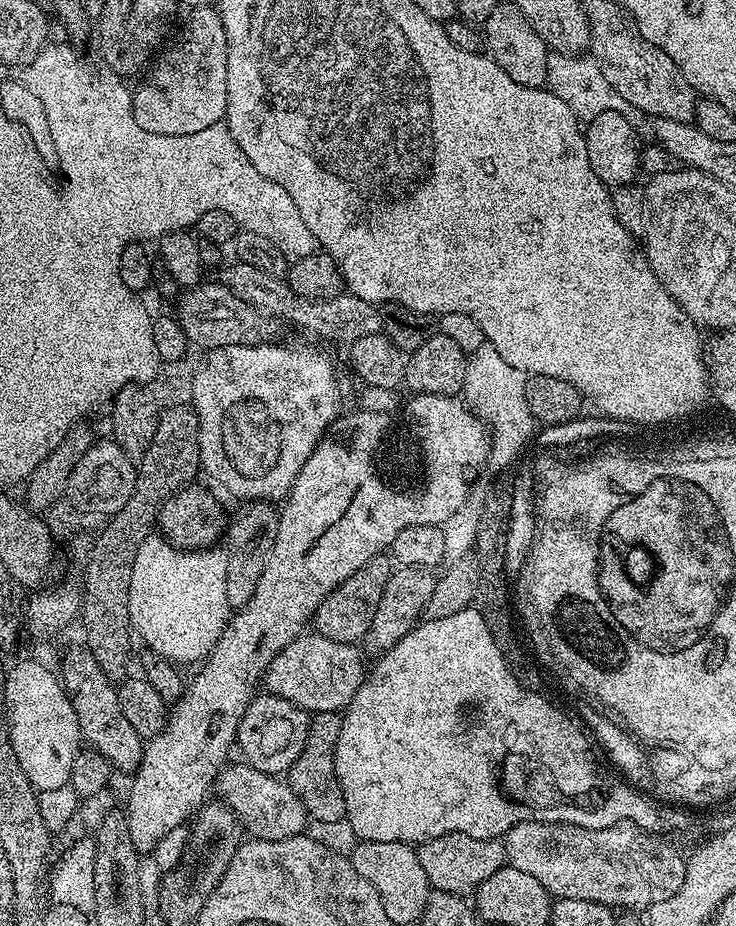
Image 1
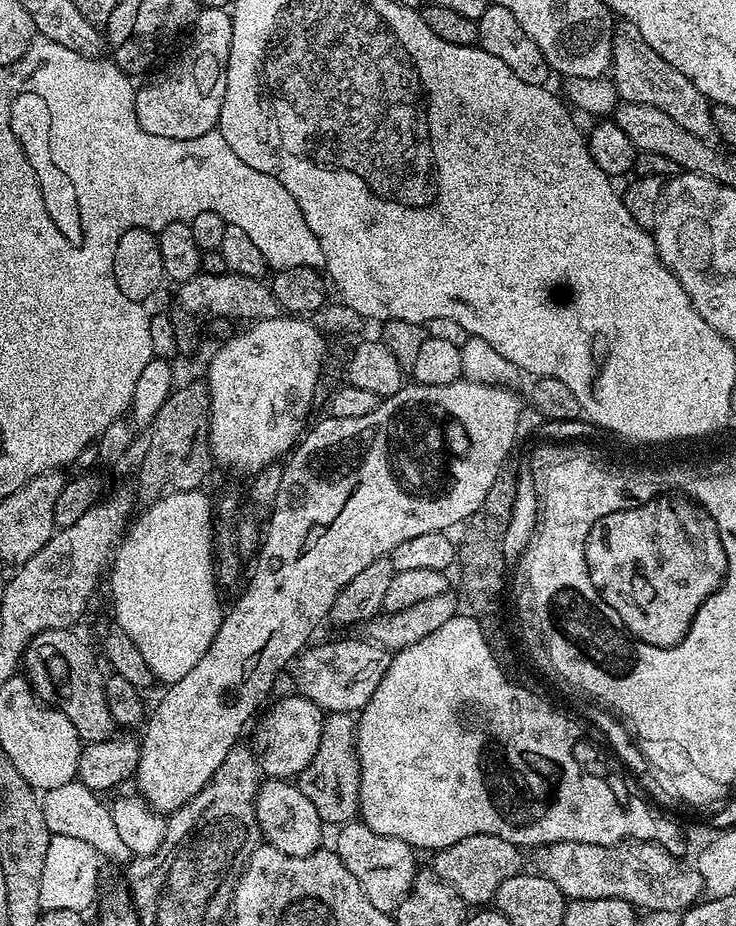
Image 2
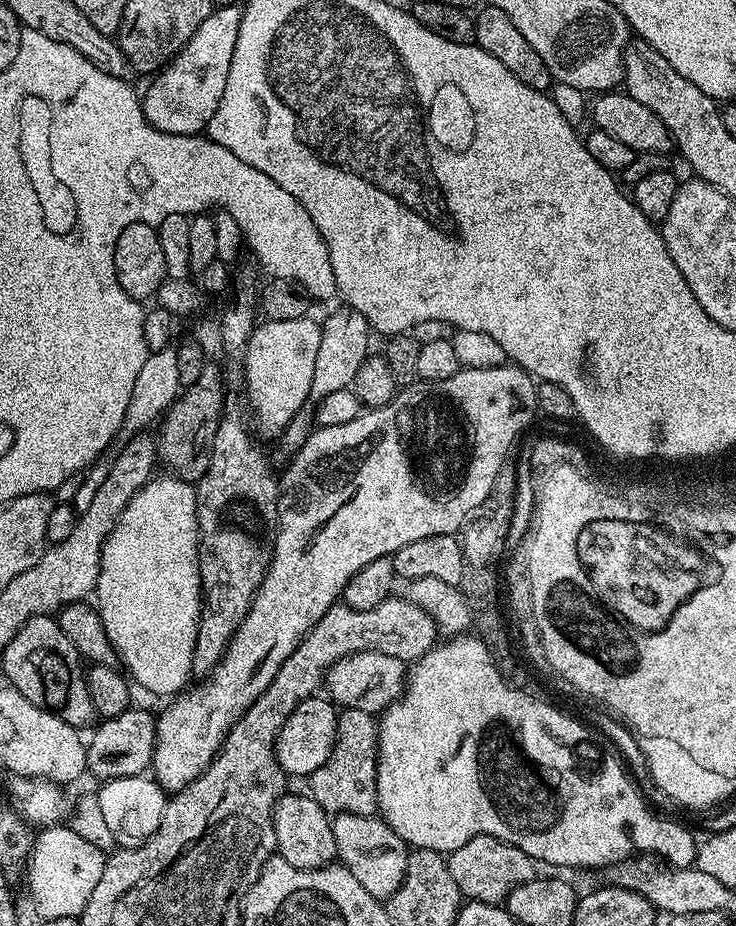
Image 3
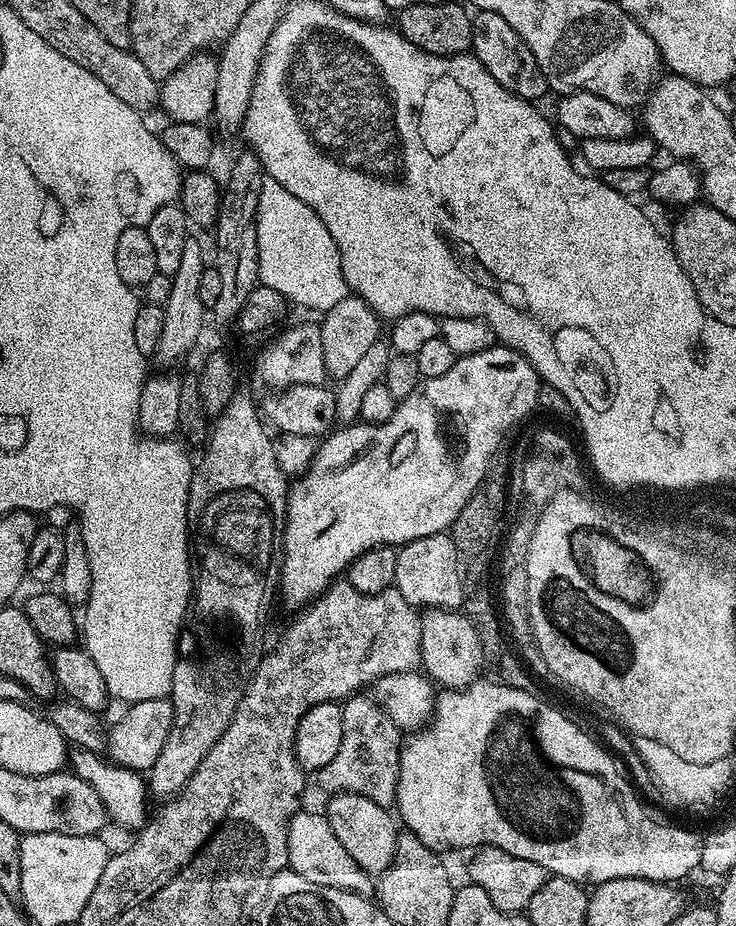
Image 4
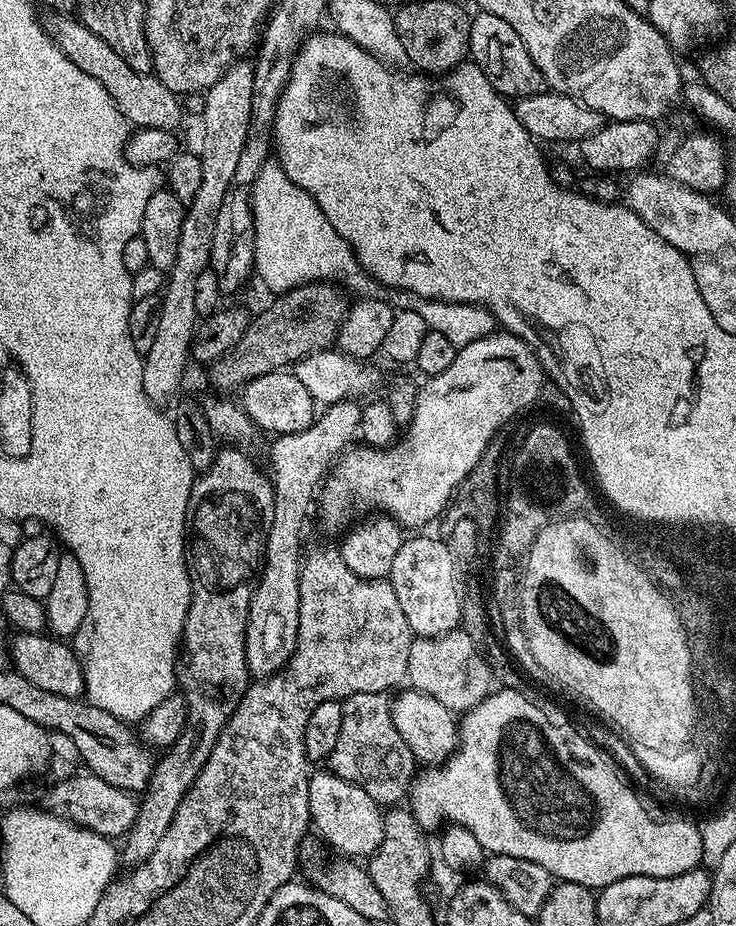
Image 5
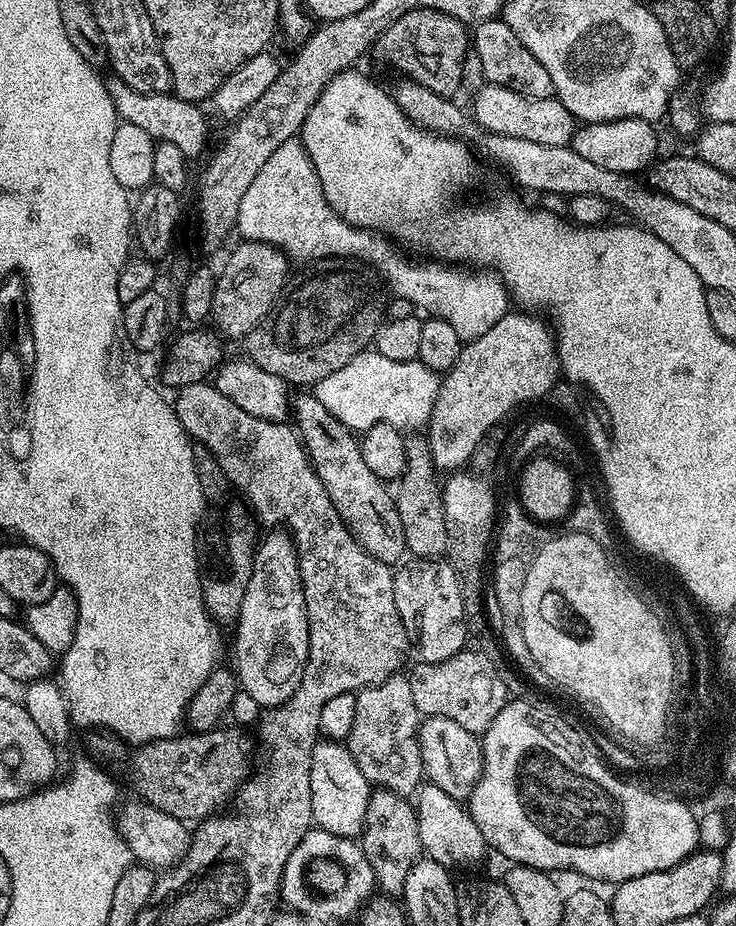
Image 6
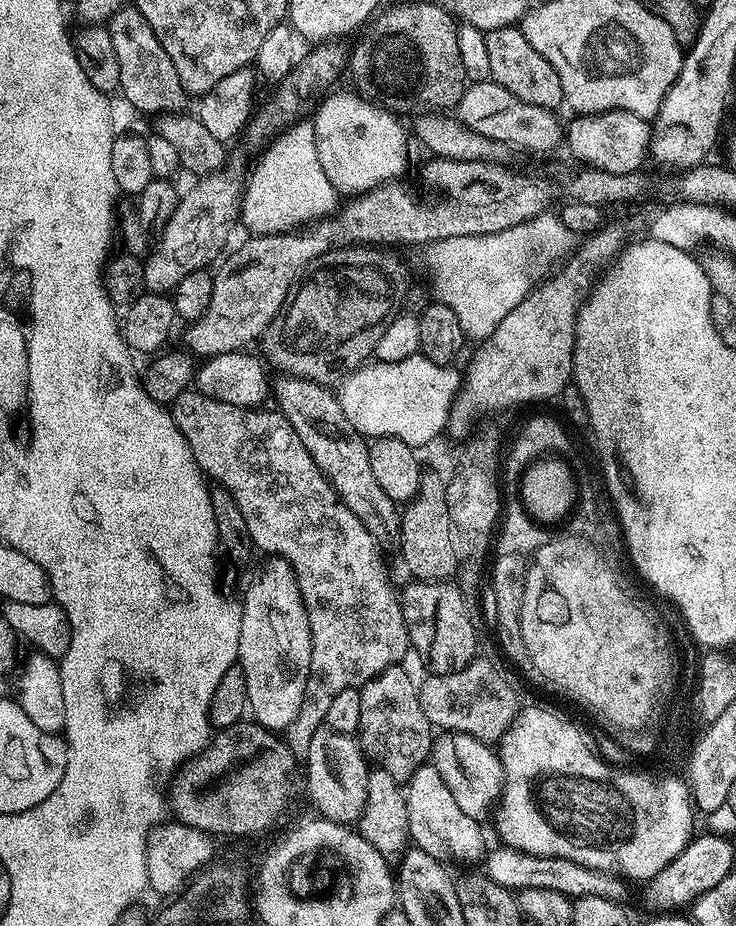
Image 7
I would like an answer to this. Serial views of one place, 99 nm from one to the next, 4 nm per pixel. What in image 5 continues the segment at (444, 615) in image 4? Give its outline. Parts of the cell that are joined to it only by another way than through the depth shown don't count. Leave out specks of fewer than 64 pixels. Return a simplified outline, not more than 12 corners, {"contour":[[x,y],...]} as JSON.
{"contour":[[463,630],[416,636],[407,683],[463,714],[488,697]]}

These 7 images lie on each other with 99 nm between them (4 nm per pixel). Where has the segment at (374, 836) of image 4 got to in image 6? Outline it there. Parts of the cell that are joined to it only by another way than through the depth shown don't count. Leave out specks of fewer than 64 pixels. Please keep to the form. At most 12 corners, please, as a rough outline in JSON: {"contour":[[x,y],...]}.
{"contour":[[340,742],[312,745],[315,827],[359,837],[374,788]]}

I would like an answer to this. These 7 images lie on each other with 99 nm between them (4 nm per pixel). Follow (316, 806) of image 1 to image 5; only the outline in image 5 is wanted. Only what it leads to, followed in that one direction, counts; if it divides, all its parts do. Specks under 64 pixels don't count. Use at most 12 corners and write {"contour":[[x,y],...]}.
{"contour":[[385,693],[342,701],[326,764],[381,806],[409,795],[418,761]]}

